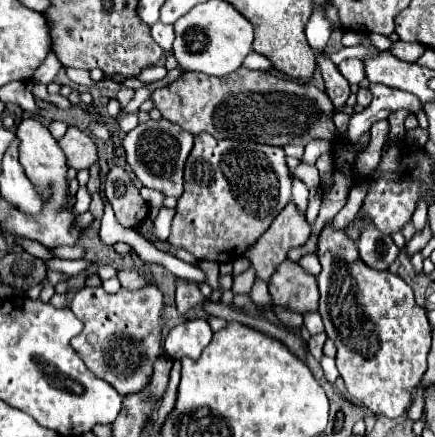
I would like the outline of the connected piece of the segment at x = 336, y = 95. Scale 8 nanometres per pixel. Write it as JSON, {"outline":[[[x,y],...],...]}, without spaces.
{"outline":[[[319,55],[317,61],[319,61],[319,69],[321,69],[321,75],[323,75],[323,81],[325,81],[325,93],[329,95],[329,99],[333,101],[335,107],[345,105],[345,101],[349,97],[349,83],[339,73],[335,63],[331,63],[327,57]]]}

